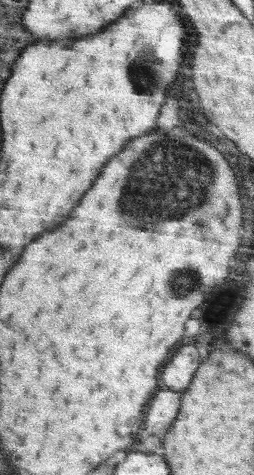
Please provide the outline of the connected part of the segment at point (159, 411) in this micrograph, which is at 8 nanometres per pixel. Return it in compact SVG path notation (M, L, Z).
M163 387L160 393L156 393L148 407L146 415L146 431L150 431L152 436L164 435L176 419L180 409L180 393Z

